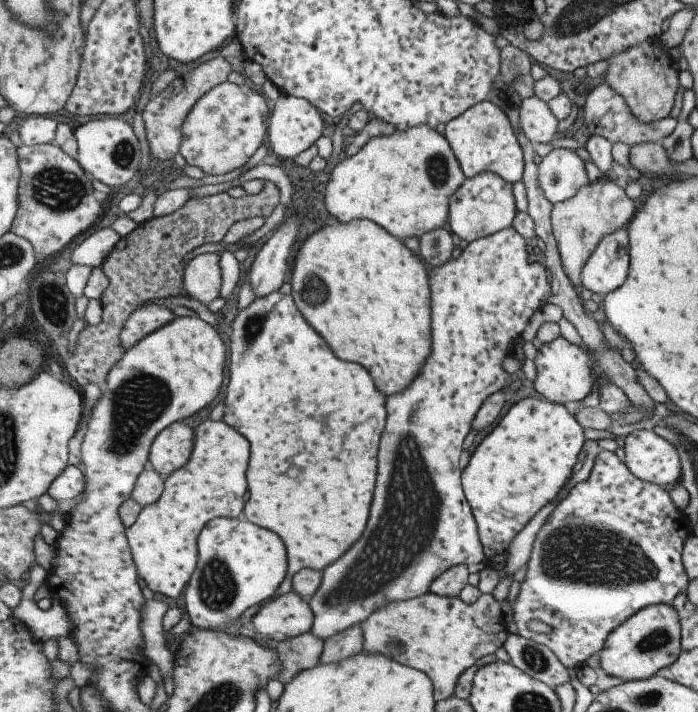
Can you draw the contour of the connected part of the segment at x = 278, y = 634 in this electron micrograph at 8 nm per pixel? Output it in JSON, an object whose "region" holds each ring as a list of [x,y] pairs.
{"region":[[[289,591],[287,594],[277,596],[277,598],[271,598],[261,608],[257,608],[255,615],[250,618],[249,627],[254,630],[257,636],[271,638],[275,643],[278,643],[310,632],[312,620],[313,613],[309,608],[308,601],[295,592]]]}

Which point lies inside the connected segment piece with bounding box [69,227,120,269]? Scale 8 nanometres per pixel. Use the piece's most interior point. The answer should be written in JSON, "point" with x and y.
{"point":[91,252]}

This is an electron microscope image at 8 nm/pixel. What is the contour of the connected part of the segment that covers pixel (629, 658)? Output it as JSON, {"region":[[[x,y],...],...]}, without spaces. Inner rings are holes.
{"region":[[[669,603],[649,604],[631,614],[609,632],[598,652],[601,670],[611,678],[635,681],[655,675],[657,670],[671,666],[679,656],[680,612]]]}

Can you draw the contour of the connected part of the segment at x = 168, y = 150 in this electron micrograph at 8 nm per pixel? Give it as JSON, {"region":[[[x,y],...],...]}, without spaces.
{"region":[[[221,56],[209,58],[185,72],[183,76],[181,74],[176,76],[165,89],[149,98],[137,119],[143,120],[145,140],[147,140],[153,158],[169,160],[173,158],[174,154],[177,154],[181,140],[181,122],[183,122],[185,114],[199,96],[203,96],[207,90],[211,90],[213,86],[225,81],[231,70],[232,67],[227,58]]]}

